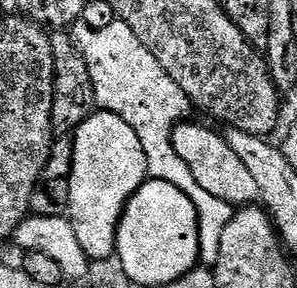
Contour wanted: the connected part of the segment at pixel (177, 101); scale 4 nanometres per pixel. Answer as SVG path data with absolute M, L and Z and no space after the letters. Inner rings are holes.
M77 21L72 27L72 37L77 42L84 60L87 61L91 72L92 88L95 89L95 100L98 110L107 110L120 120L132 124L136 136L140 136L140 144L144 144L146 157L146 173L150 178L159 178L168 184L176 184L180 192L184 192L196 204L198 213L198 231L200 232L201 265L213 268L220 256L220 236L224 236L224 228L228 228L232 217L232 207L224 200L216 200L209 192L204 192L200 184L196 184L196 176L188 172L188 164L178 154L174 144L174 131L183 121L182 118L192 103L186 93L160 68L160 60L144 48L144 44L128 28L128 24L115 21L108 28L93 30L84 21ZM182 118L182 119L181 119Z

